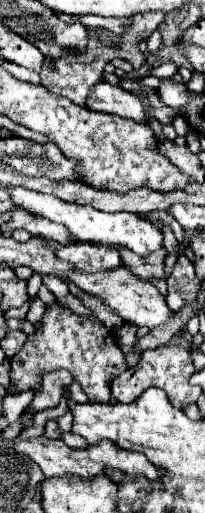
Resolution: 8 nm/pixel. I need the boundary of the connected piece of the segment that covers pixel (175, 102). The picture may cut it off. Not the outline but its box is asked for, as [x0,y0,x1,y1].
[157,78,189,112]

